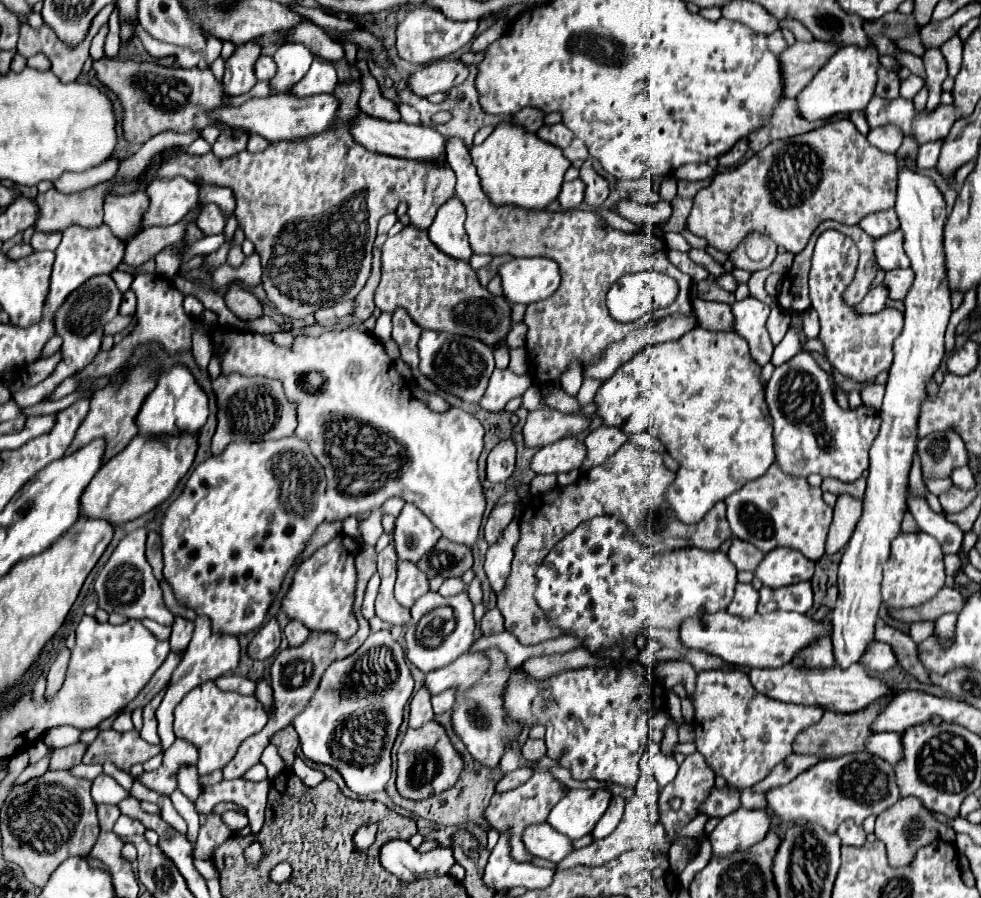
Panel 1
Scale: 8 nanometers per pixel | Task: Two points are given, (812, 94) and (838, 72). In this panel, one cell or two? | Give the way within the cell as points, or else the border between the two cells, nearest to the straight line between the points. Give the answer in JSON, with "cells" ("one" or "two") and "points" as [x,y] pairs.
{"cells":"one","points":[[826,87]]}

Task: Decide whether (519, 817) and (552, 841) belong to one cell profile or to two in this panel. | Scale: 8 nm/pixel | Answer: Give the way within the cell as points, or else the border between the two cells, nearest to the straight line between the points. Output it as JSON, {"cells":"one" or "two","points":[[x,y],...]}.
{"cells":"two","points":[[532,858],[531,855],[529,855],[529,853],[525,851],[524,843],[521,843],[521,833],[529,825],[535,823],[542,823],[546,821]]}

